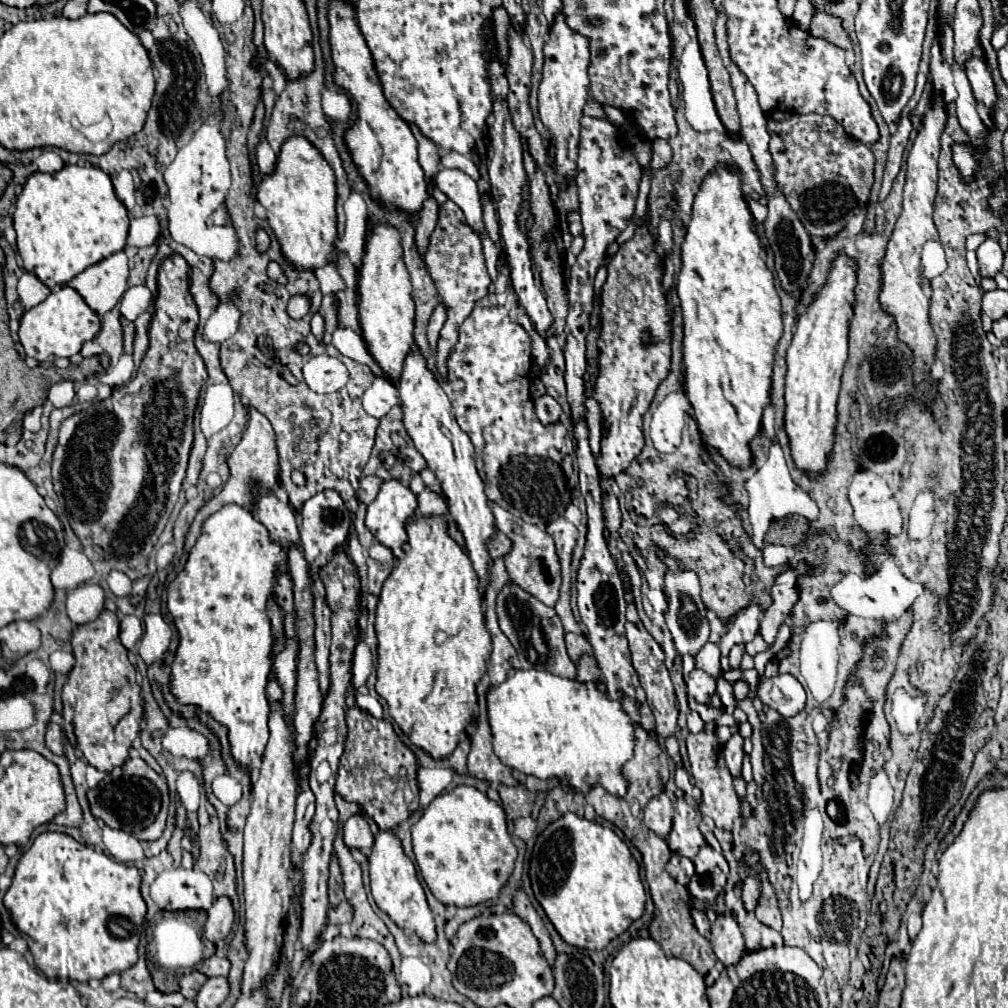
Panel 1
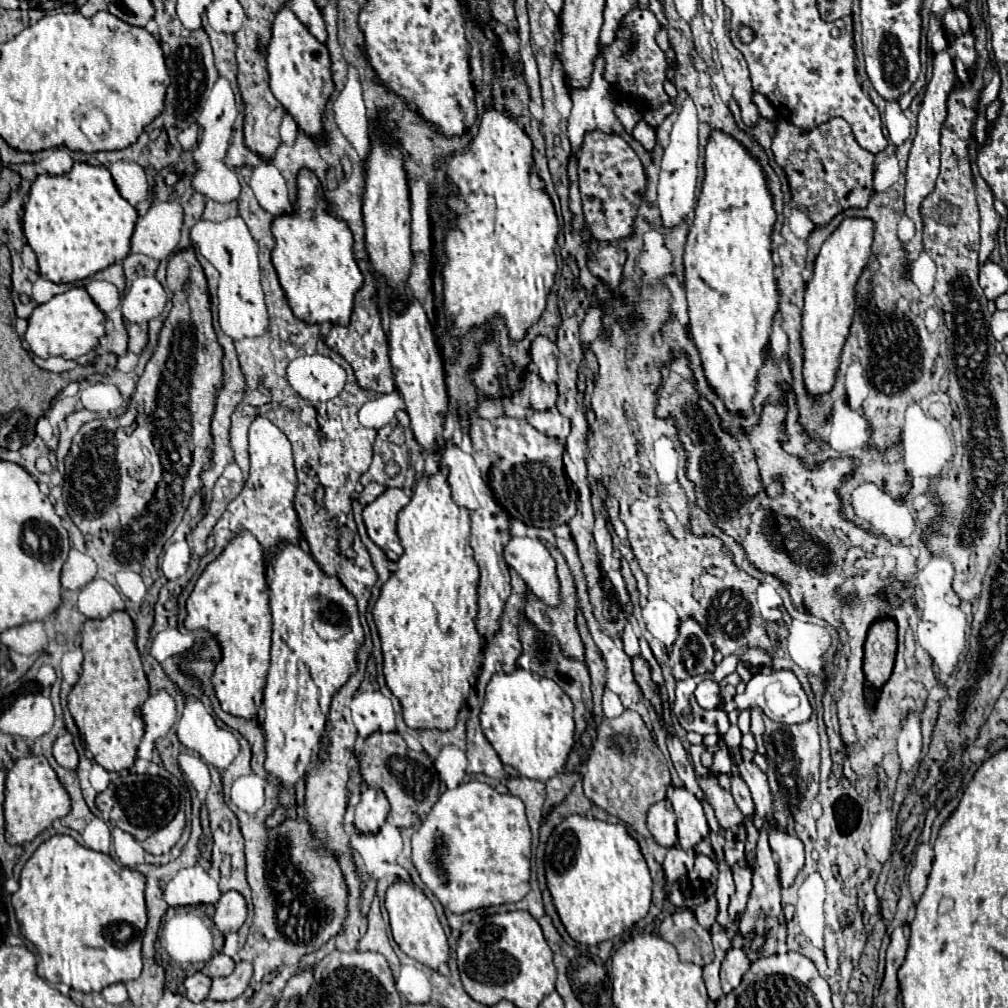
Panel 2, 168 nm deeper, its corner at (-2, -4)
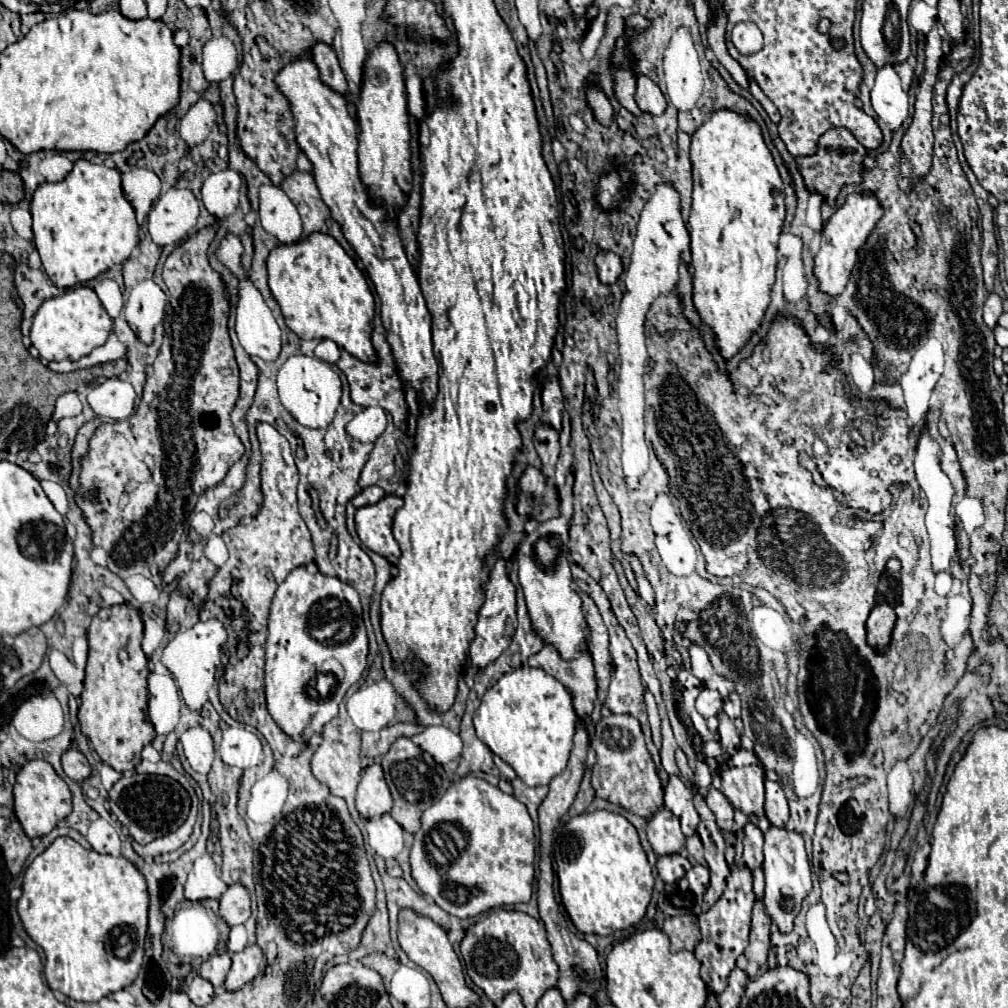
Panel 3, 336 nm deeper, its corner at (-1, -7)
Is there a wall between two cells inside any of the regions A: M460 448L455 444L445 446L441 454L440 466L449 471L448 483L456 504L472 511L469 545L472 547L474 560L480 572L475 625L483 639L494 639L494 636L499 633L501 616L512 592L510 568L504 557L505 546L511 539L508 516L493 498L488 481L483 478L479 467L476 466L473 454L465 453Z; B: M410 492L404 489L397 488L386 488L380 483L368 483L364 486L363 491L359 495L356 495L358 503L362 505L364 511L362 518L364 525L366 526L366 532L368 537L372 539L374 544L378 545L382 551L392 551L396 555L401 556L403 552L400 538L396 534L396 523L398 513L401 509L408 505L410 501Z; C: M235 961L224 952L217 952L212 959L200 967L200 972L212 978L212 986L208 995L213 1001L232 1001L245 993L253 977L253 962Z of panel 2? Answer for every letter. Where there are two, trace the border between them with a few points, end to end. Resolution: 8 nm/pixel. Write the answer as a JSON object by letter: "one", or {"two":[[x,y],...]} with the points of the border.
{"A":"one","B":{"two":[[387,488],[375,499],[363,507]]},"C":{"two":[[236,963],[231,973],[215,977],[212,980]]}}

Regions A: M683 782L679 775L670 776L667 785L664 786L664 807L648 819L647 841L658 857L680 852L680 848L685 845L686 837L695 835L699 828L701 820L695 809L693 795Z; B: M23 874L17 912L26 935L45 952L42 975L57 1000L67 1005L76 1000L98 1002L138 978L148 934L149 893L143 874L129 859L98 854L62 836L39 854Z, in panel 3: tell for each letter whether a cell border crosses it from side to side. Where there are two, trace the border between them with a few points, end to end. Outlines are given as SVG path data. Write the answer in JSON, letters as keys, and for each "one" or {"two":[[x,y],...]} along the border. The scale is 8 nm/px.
{"A":{"two":[[664,807],[679,820],[679,826],[686,836]]},"B":"one"}

